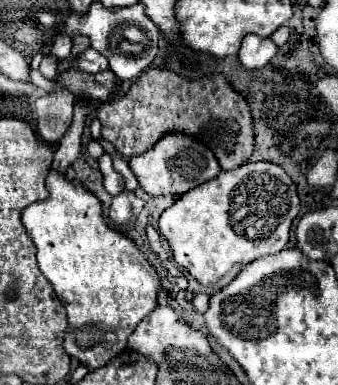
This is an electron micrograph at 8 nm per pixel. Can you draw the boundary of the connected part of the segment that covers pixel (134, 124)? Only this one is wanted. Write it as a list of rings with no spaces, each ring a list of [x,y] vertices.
[[[147,69],[131,85],[131,89],[127,93],[117,91],[117,93],[113,93],[113,97],[107,103],[97,103],[97,119],[103,125],[103,139],[113,143],[123,159],[143,153],[163,133],[171,133],[171,131],[181,131],[181,133],[189,133],[193,137],[203,139],[205,145],[209,145],[209,149],[213,149],[223,171],[231,171],[231,169],[247,163],[247,159],[255,151],[255,131],[253,131],[251,109],[249,109],[247,101],[231,87],[227,77],[221,73],[189,81],[187,77],[181,77],[167,69]]]

